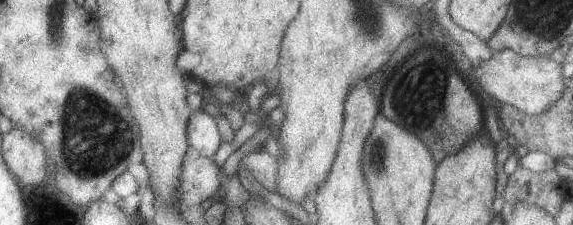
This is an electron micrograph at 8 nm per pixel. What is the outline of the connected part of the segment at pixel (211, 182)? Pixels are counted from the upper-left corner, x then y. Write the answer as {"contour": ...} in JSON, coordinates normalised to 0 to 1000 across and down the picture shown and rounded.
{"contour":[[[340,662],[325,698],[314,822],[314,884],[330,916],[347,916],[386,840],[389,751],[372,702],[344,684]]]}

